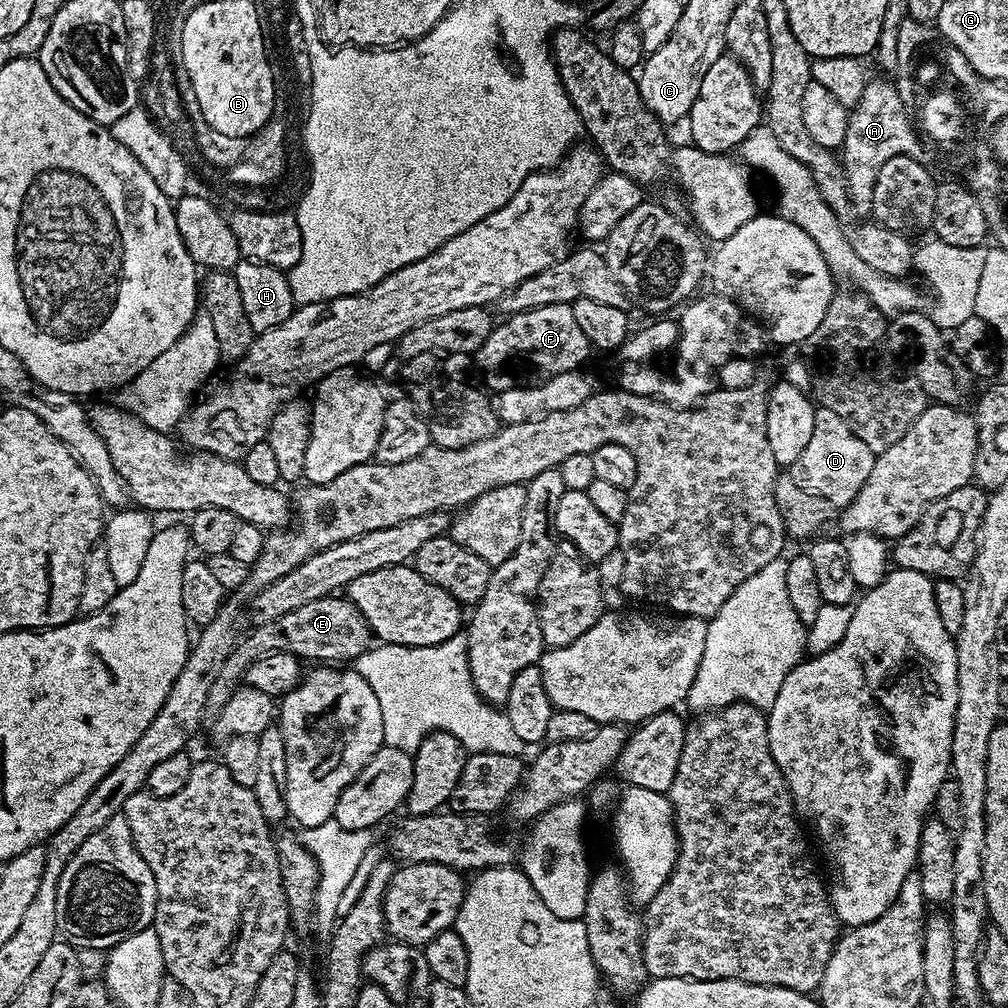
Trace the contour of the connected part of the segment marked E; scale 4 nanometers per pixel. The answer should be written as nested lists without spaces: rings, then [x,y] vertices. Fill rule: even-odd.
[[[340,594],[323,596],[314,602],[306,602],[306,606],[298,606],[298,610],[290,610],[290,614],[282,614],[282,618],[274,618],[274,622],[257,624],[251,629],[249,636],[244,636],[233,643],[226,662],[222,662],[222,670],[218,670],[218,678],[214,678],[214,686],[210,686],[208,703],[219,710],[236,692],[244,677],[244,672],[260,656],[271,656],[274,652],[289,652],[301,661],[312,662],[354,662],[363,652],[367,652],[374,644],[374,633],[367,620],[351,600]]]

